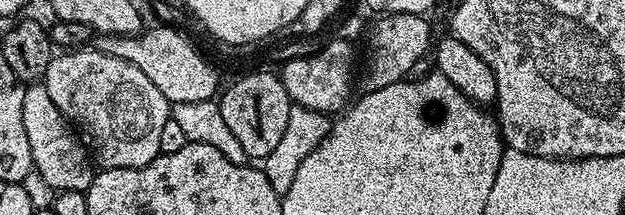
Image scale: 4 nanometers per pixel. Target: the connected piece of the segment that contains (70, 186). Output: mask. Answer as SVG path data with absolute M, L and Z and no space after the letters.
M30 83L24 88L24 132L28 134L28 147L32 147L33 172L36 177L38 173L39 179L50 188L50 191L86 192L94 178L95 166L88 156L87 146L81 136L71 125L70 120L60 111L60 107L56 107L56 103L52 103L52 95L48 95L48 87L44 83Z

